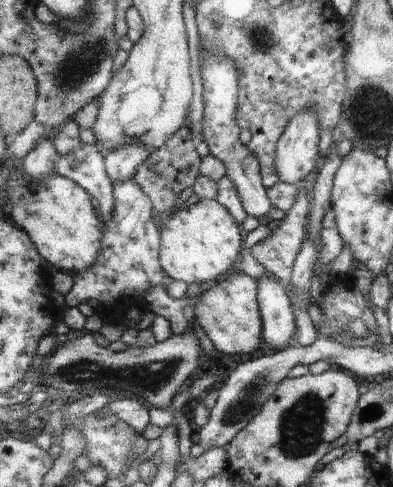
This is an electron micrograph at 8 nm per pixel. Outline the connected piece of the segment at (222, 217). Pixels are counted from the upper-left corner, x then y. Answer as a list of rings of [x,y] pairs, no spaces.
[[[200,199],[197,203],[190,204],[188,207],[184,207],[180,204],[178,204],[174,210],[172,211],[169,218],[164,222],[162,225],[161,231],[161,263],[162,266],[165,268],[165,272],[168,276],[170,276],[172,279],[176,280],[183,280],[187,284],[204,284],[204,282],[212,281],[218,281],[220,278],[224,278],[226,275],[229,275],[234,270],[237,270],[238,268],[238,261],[241,258],[241,255],[243,253],[244,249],[244,231],[242,225],[240,225],[236,218],[234,218],[233,213],[230,212],[228,208],[220,200],[216,199]]]

